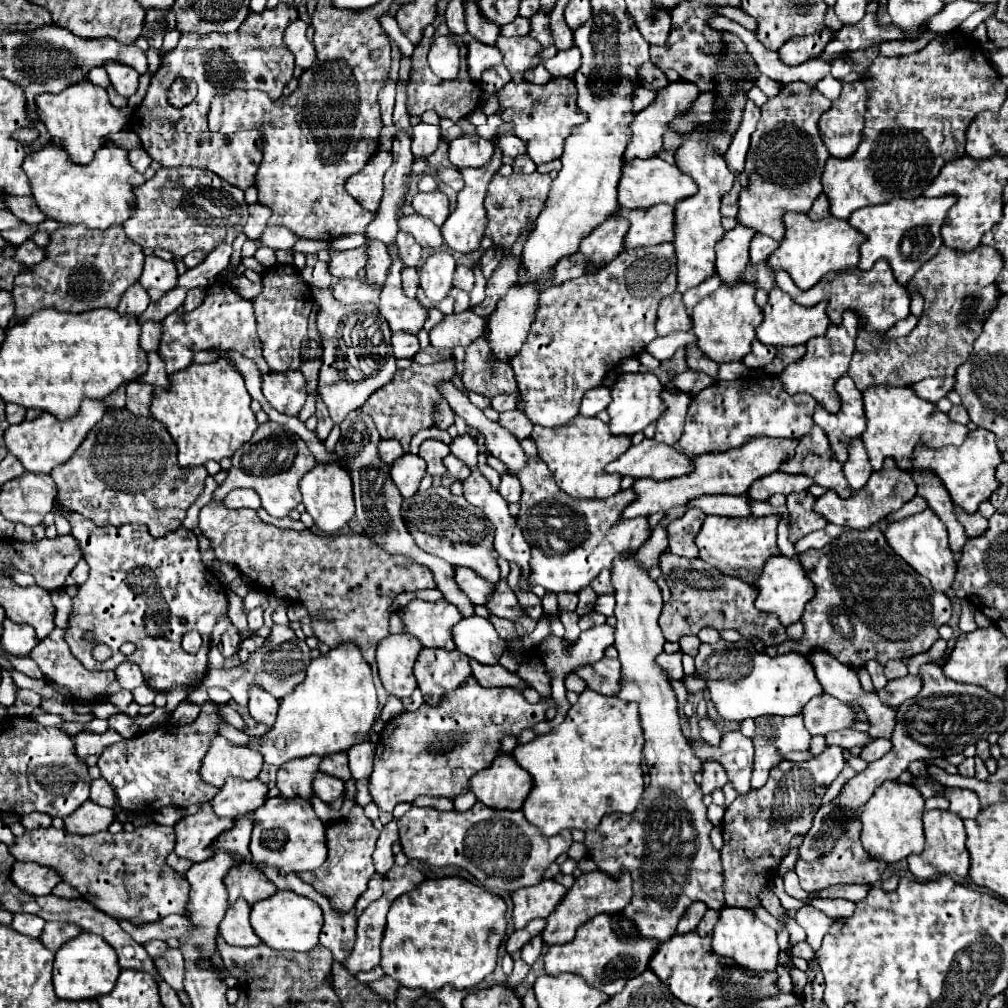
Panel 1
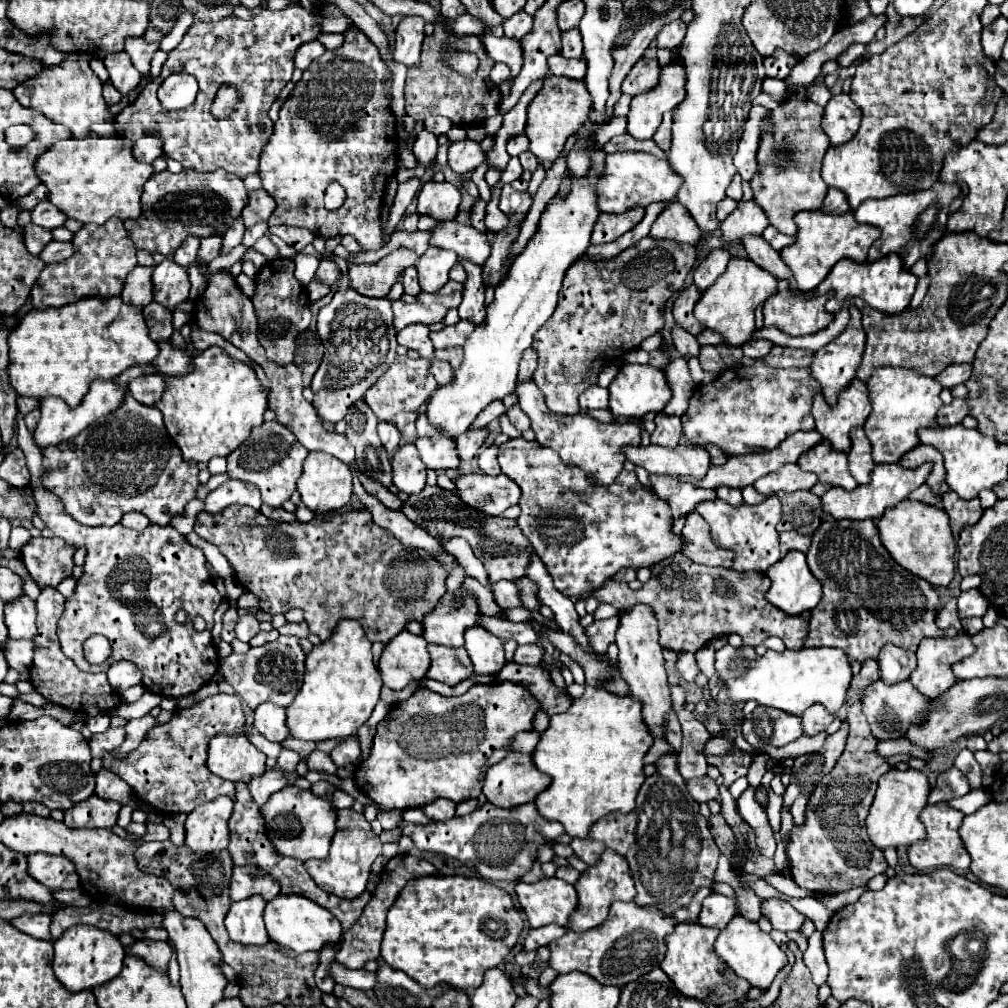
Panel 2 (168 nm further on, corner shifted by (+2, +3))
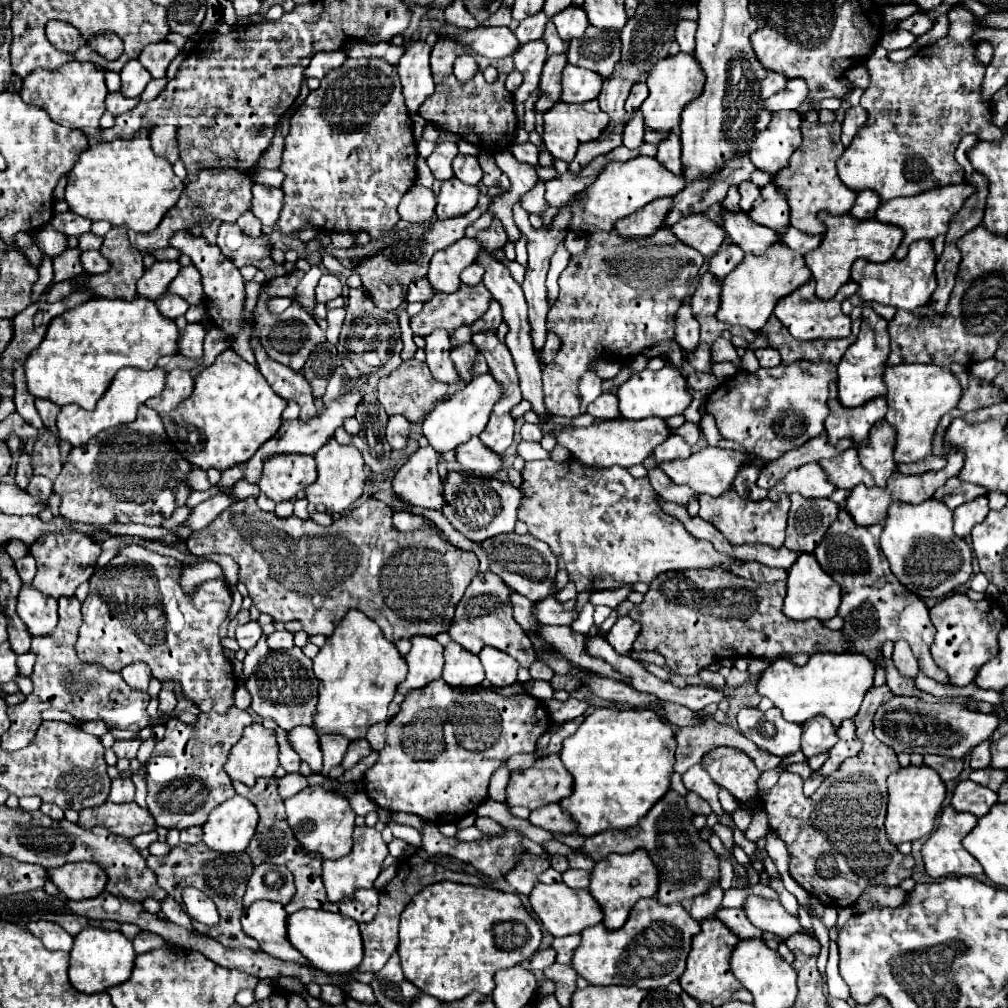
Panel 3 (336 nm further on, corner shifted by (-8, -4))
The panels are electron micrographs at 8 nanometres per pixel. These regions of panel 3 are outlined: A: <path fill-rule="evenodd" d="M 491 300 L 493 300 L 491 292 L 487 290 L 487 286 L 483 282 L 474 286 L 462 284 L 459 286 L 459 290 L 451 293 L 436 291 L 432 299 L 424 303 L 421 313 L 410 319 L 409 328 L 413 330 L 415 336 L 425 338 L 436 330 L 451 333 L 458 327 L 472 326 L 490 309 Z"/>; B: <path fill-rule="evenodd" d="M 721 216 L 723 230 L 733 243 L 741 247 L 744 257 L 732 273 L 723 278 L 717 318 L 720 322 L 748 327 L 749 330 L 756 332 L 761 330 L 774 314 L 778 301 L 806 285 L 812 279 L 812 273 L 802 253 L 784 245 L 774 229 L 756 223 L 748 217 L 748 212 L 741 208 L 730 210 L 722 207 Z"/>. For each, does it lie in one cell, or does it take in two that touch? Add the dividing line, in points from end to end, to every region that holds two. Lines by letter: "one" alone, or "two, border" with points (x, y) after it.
A: one
B: two, border (779, 241), (777, 240), (770, 244), (761, 253), (744, 253)

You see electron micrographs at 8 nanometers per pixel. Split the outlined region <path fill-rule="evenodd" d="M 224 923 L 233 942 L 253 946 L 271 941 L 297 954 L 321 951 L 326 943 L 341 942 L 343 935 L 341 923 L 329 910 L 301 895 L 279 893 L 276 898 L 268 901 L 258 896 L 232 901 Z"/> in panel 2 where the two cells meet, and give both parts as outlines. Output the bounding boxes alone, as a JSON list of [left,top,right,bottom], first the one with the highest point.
[[264,893,343,954],[224,896,270,946]]

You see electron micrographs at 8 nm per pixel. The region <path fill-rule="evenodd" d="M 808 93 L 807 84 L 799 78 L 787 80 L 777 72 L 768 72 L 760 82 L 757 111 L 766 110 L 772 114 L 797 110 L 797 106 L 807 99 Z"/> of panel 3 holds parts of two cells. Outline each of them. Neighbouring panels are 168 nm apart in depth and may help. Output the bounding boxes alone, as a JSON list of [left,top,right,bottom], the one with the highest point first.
[[759,72,787,100],[757,78,808,114]]

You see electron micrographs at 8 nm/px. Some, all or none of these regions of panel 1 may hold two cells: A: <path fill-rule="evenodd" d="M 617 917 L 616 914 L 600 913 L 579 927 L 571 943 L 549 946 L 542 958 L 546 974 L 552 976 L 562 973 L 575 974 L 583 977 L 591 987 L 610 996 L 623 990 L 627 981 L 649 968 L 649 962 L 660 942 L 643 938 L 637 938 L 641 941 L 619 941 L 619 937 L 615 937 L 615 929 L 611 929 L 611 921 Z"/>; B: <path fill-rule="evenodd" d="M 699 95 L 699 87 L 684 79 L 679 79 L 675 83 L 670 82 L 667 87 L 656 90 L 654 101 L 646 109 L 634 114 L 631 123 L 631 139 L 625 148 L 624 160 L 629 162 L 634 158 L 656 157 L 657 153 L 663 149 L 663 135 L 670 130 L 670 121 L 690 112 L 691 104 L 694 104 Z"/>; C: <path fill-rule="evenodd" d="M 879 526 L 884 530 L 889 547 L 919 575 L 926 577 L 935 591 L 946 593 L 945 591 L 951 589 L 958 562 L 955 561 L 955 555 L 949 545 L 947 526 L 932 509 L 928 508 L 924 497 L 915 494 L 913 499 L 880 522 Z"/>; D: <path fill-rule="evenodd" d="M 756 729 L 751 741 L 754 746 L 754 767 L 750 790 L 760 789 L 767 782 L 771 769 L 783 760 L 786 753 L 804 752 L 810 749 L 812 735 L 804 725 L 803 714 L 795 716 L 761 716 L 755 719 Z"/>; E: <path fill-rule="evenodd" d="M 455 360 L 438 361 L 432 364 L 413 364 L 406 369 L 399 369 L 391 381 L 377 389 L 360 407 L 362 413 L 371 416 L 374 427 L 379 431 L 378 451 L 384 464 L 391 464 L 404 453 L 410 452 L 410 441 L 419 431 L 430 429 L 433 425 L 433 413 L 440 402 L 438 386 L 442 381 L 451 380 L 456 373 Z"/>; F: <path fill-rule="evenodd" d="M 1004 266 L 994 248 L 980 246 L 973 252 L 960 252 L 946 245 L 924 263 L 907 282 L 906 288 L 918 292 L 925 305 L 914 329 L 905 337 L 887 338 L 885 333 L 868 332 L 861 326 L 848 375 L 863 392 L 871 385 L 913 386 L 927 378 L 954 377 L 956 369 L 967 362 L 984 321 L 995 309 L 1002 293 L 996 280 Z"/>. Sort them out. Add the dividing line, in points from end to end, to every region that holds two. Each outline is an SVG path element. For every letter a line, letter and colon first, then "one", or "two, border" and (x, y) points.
A: one
B: one
C: two, border (927, 508), (908, 516), (894, 519), (883, 529)
D: one
E: two, border (380, 440), (394, 438), (404, 452)
F: one

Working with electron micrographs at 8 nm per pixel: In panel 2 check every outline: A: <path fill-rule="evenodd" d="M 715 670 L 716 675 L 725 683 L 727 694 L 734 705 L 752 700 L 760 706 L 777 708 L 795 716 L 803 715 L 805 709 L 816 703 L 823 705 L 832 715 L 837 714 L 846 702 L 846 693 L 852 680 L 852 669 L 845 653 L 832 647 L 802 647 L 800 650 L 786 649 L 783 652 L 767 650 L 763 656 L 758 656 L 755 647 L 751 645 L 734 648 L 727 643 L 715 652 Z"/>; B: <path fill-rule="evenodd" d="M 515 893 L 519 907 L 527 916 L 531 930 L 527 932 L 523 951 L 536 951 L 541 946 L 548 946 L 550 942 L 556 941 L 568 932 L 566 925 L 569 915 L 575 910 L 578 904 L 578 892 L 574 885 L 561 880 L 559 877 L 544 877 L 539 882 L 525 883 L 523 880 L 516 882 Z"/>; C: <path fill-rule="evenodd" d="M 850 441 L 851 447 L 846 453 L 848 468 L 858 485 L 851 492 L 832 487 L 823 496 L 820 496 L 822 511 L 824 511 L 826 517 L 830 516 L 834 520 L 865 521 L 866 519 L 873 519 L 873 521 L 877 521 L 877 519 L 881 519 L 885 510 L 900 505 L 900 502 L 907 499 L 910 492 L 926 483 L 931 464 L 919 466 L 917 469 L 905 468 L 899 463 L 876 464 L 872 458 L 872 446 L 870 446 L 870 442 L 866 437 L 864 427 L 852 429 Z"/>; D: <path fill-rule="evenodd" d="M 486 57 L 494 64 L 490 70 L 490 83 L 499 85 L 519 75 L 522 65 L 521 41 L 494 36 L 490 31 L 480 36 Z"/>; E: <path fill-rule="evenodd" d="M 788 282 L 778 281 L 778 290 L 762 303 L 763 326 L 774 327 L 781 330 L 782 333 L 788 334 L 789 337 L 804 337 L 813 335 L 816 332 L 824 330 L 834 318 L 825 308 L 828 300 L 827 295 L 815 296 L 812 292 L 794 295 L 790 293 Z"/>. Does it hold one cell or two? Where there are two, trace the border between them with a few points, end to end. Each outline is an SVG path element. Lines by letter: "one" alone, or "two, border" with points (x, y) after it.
A: one
B: two, border (565, 927), (563, 925), (547, 924), (531, 928)
C: two, border (876, 464), (870, 474), (870, 480), (867, 483), (858, 485)
D: two, border (494, 62), (502, 61), (510, 70), (509, 76), (511, 78)
E: one

